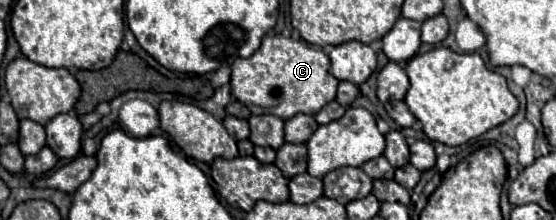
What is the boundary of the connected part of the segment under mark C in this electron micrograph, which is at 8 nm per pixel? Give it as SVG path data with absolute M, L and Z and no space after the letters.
M266 35L262 39L260 49L250 55L248 59L238 57L232 63L232 79L230 79L230 87L232 87L232 95L244 103L244 105L256 105L268 111L262 113L272 113L280 119L290 119L298 113L306 113L306 115L314 115L318 113L326 103L334 101L336 97L336 87L338 87L338 79L334 75L330 75L330 59L324 51L314 49L312 45L308 45L306 41L294 41L290 37L284 35Z

